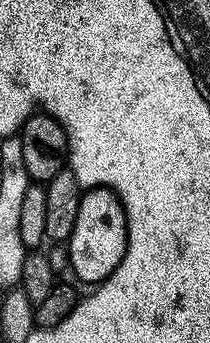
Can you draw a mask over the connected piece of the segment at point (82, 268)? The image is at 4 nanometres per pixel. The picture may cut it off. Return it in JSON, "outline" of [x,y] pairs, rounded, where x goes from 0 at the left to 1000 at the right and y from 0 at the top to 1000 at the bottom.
{"outline":[[[424,548],[367,601],[367,647],[348,647],[348,682],[310,706],[338,781],[362,819],[400,816],[429,834],[467,834],[505,816],[576,764],[605,726],[605,627],[567,569],[533,548]]]}

